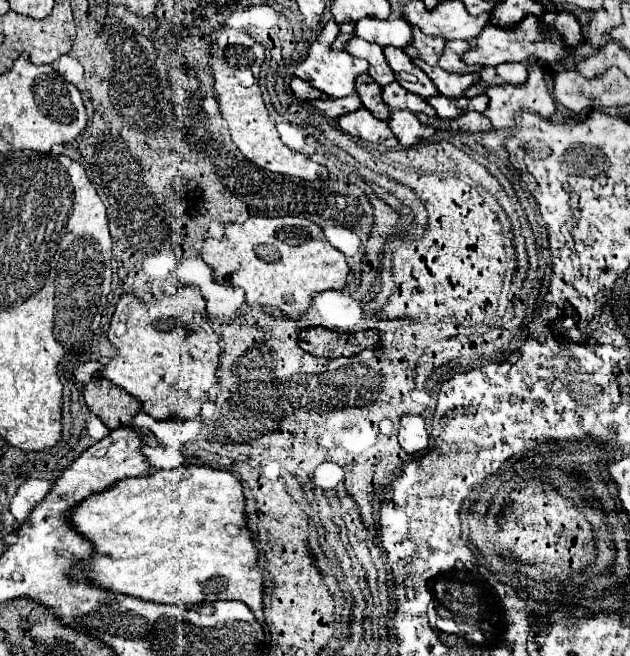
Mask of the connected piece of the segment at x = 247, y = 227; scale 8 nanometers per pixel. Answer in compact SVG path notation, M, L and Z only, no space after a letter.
M294 215L290 217L248 217L244 223L226 223L222 239L212 239L212 237L204 239L200 257L214 271L216 283L220 285L232 283L232 287L244 289L246 303L274 305L290 317L304 313L310 307L310 297L314 293L320 293L326 289L342 289L350 273L350 265L346 263L346 257L326 241L322 229L304 217L298 217L298 225L296 225Z

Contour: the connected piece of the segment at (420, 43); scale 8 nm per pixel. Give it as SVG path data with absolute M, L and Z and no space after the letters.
M412 27L412 33L414 33L414 39L412 39L412 43L404 49L404 53L410 55L410 57L422 59L422 61L426 61L428 65L436 65L438 57L442 55L442 49L444 49L444 39L442 39L442 37L424 35L418 27Z

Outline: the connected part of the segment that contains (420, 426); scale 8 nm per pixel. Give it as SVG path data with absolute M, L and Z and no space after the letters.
M402 415L398 427L398 441L408 455L424 453L428 447L428 433L422 415Z

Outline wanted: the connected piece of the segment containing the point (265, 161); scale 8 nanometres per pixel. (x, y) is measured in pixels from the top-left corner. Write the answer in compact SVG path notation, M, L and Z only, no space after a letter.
M220 27L212 35L214 35L214 45L210 49L212 53L210 67L214 75L214 91L218 95L222 119L228 123L236 147L244 153L246 159L272 173L298 177L304 181L316 181L316 179L324 181L328 177L326 167L312 163L306 155L288 149L280 141L276 125L270 121L268 109L262 99L262 91L258 87L258 71L264 61L264 47L256 43L248 33L230 27Z

